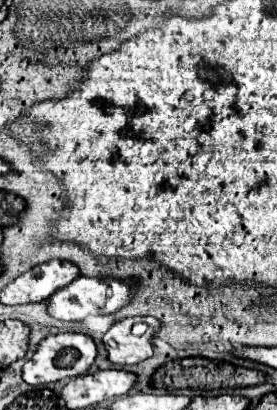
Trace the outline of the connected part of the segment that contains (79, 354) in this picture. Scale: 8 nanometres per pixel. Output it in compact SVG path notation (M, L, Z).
M64 332L64 334L50 334L46 336L34 356L24 364L22 368L22 378L28 384L44 384L44 382L58 382L64 378L76 378L84 374L96 360L98 350L96 342L80 332Z

